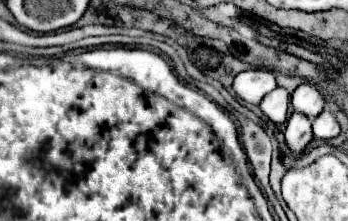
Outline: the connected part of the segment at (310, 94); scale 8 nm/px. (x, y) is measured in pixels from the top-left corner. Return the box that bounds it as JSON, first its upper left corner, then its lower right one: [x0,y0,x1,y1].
[290,83,324,119]

